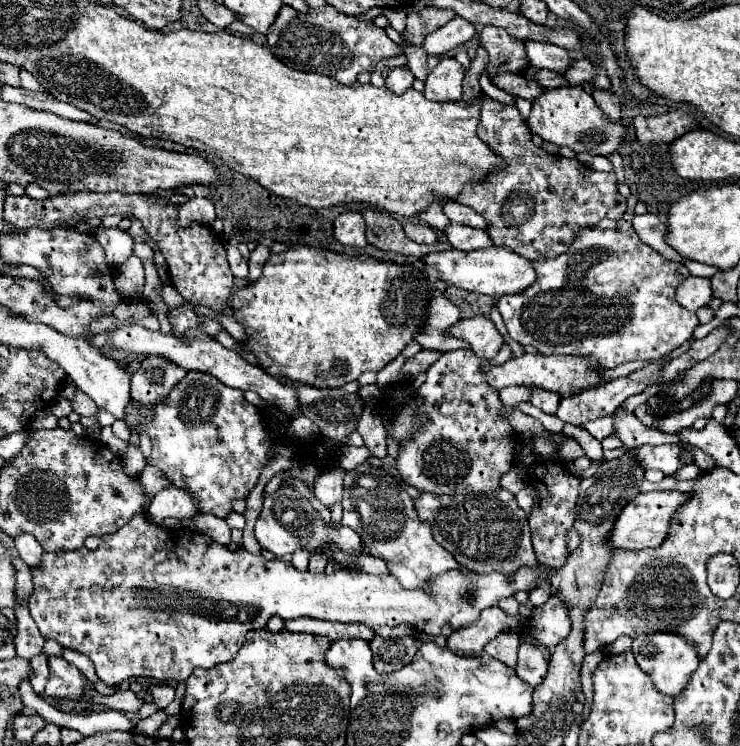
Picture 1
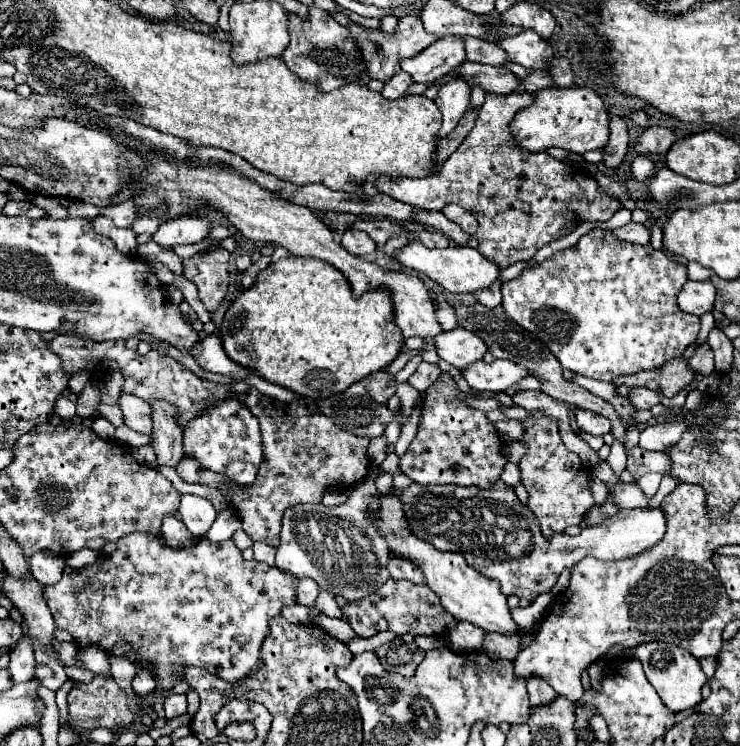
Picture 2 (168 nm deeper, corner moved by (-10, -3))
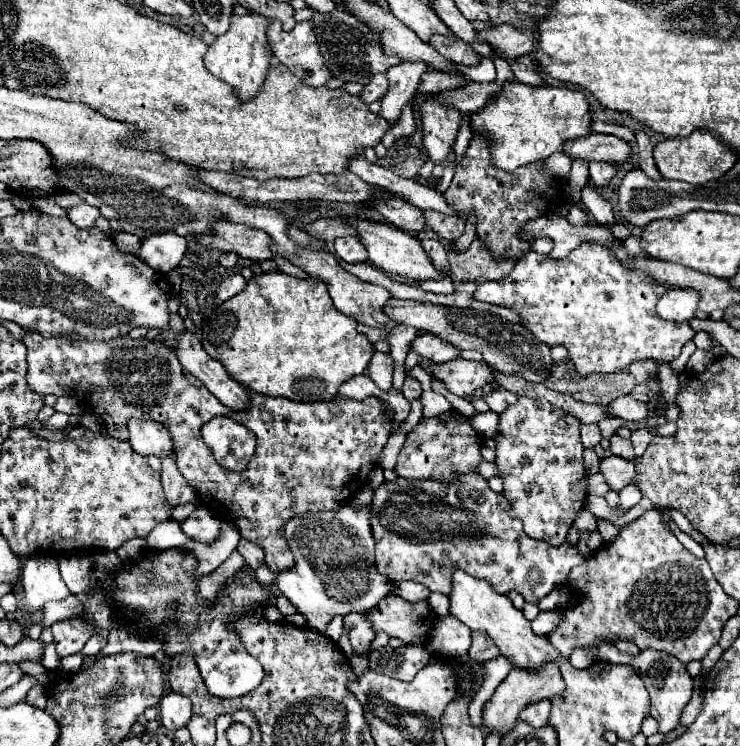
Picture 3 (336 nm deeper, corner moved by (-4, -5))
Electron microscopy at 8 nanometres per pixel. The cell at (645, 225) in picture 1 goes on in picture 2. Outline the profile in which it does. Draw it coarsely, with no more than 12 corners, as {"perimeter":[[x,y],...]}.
{"perimeter":[[628,223],[614,229],[622,241],[650,243],[650,229],[642,223]]}

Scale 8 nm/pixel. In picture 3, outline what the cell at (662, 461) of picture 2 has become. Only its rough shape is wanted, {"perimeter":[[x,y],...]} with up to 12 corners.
{"perimeter":[[616,455],[600,461],[610,489],[622,491],[636,477],[636,461]]}

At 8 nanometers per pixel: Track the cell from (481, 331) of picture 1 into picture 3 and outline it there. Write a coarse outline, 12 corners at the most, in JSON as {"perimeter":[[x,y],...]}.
{"perimeter":[[430,333],[418,335],[410,351],[436,363],[452,361],[460,349]]}

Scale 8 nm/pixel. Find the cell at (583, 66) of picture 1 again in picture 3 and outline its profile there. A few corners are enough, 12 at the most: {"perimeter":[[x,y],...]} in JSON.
{"perimeter":[[530,55],[510,61],[514,79],[542,85],[542,77]]}

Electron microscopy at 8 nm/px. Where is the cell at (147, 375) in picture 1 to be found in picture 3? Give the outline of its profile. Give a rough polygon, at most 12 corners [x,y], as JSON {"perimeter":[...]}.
{"perimeter":[[162,457],[162,485],[170,507],[196,503],[172,457]]}

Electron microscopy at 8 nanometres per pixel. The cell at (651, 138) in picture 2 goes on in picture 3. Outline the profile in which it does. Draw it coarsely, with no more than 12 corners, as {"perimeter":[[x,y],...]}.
{"perimeter":[[590,133],[564,143],[570,159],[622,163],[630,145]]}

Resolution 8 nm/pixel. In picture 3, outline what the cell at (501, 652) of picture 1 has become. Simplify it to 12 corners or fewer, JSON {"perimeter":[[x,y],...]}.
{"perimeter":[[472,631],[468,655],[480,663],[496,659],[500,651],[484,631]]}

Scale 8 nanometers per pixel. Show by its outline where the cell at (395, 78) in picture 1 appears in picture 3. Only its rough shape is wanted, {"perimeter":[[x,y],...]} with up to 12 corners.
{"perimeter":[[384,73],[364,85],[360,99],[364,103],[378,101],[388,89]]}

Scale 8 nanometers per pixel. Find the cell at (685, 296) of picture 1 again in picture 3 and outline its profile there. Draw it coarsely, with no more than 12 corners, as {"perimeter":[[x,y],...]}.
{"perimeter":[[668,289],[656,303],[666,321],[688,321],[700,297],[692,289]]}

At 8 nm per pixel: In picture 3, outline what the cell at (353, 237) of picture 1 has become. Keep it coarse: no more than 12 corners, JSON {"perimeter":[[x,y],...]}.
{"perimeter":[[358,237],[334,241],[334,251],[348,263],[368,261],[368,251]]}

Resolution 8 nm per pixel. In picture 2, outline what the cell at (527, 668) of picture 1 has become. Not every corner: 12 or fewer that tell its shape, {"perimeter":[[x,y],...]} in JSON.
{"perimeter":[[538,675],[526,679],[530,705],[550,703],[556,691]]}

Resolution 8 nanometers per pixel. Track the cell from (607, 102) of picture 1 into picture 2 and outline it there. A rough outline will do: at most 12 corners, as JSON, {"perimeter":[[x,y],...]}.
{"perimeter":[[610,117],[604,165],[618,167],[628,149],[628,123]]}

